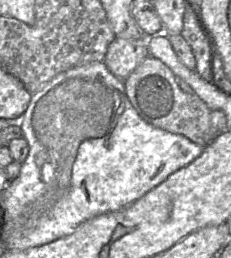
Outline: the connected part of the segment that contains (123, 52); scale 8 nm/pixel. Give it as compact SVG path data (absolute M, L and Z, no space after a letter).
M116 37L108 46L104 63L117 78L125 80L149 56L147 42Z

